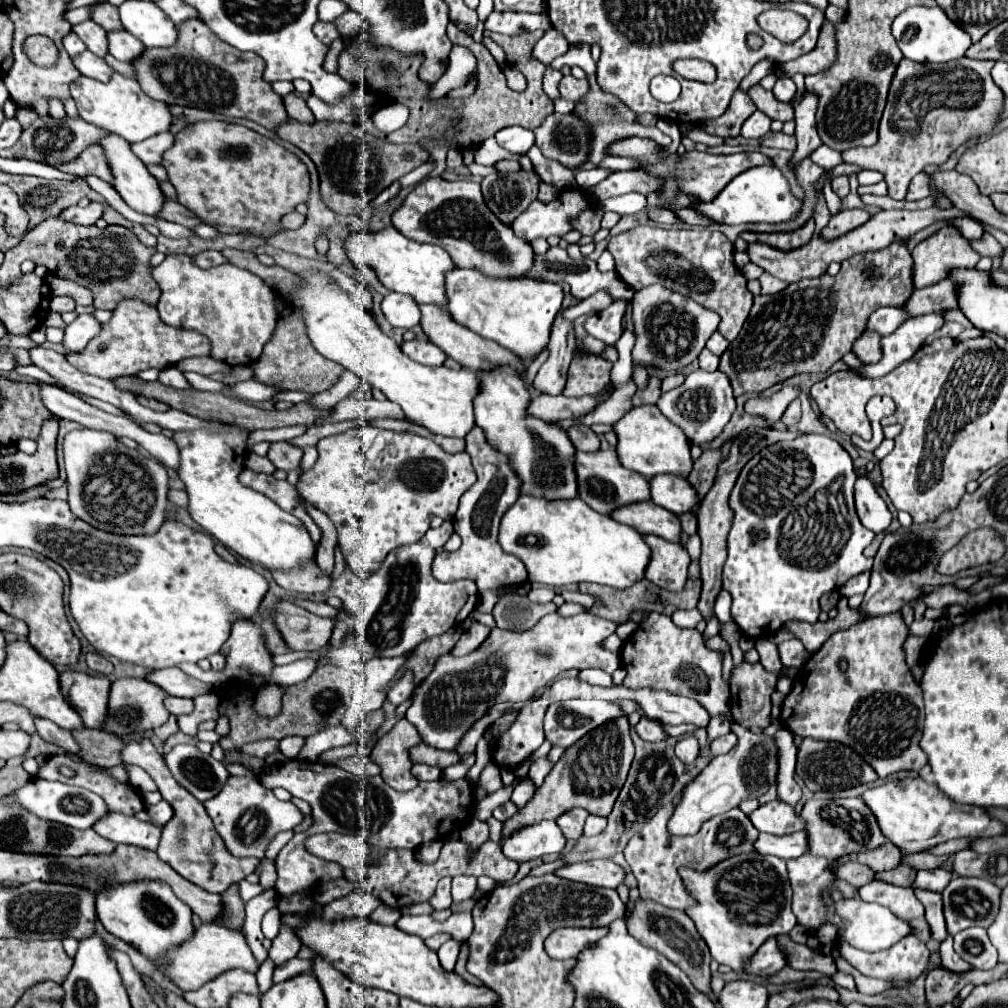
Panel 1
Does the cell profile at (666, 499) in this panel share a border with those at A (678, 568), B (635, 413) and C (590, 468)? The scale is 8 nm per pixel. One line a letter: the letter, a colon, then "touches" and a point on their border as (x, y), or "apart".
A: apart
B: touches (668, 473)
C: touches (649, 489)

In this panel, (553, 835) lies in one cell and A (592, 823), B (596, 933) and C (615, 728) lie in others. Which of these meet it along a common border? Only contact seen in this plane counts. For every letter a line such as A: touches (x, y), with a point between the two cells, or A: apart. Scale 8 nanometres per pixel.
A: apart
B: apart
C: touches (527, 826)

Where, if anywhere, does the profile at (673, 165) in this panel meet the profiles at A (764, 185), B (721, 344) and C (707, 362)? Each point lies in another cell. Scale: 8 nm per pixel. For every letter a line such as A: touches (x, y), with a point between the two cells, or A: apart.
A: touches (733, 178)
B: apart
C: apart

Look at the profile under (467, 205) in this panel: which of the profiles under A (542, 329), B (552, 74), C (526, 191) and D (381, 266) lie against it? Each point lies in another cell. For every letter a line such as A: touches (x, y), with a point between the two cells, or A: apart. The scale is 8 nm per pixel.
A: touches (490, 275)
B: apart
C: touches (490, 208)
D: touches (426, 242)

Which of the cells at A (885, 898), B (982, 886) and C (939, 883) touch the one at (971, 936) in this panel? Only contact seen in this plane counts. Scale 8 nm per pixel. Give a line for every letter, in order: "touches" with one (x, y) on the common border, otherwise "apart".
A: apart
B: touches (971, 926)
C: apart

